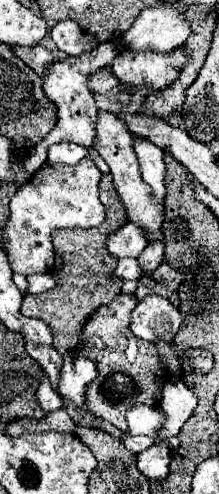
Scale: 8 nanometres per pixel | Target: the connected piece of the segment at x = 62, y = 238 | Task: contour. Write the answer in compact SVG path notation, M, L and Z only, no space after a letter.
M103 175L99 183L100 200L106 207L106 219L102 225L92 229L56 229L52 231L52 243L54 243L54 267L52 277L56 279L56 287L52 291L40 293L40 295L24 295L22 301L22 315L40 319L48 323L54 335L54 347L58 353L70 351L78 345L80 333L88 319L96 313L96 309L112 303L112 299L120 293L122 283L116 283L112 279L112 267L116 267L116 259L108 257L104 241L112 231L116 231L120 225L124 225L128 219L124 215L124 205L120 203L114 185L112 175Z

